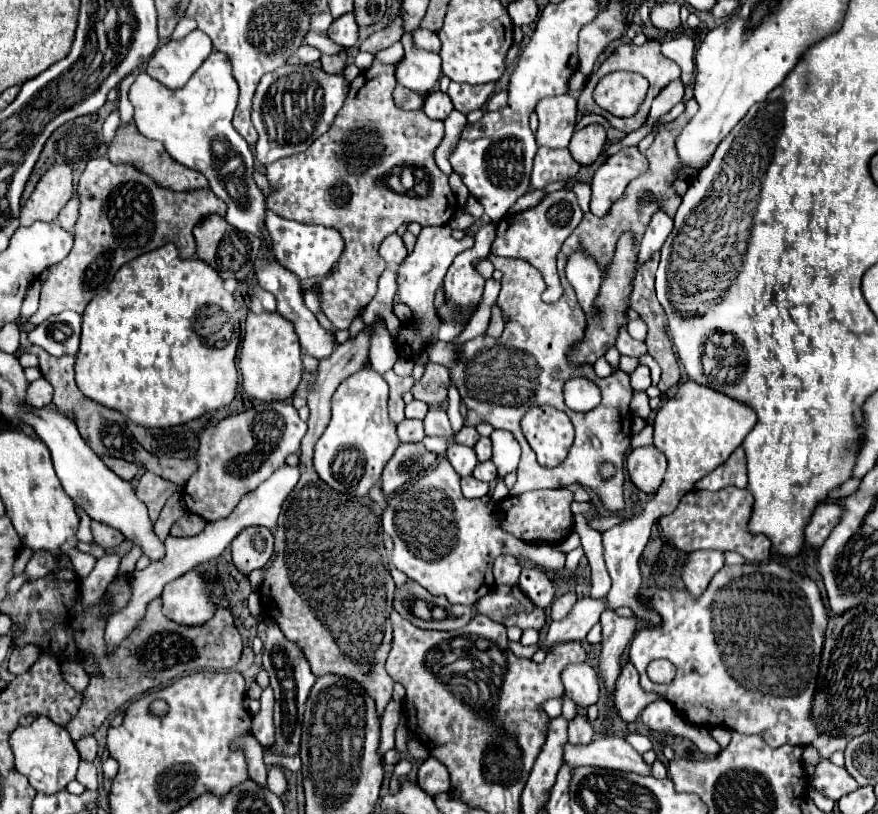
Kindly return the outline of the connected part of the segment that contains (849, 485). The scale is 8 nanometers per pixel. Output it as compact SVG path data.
M850 478L845 484L841 485L839 488L832 490L829 493L829 499L837 500L840 498L847 497L854 493L860 485L860 479Z

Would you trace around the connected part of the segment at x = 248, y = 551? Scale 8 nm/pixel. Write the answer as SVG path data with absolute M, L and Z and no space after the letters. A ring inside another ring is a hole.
M247 528L231 542L231 550L235 568L249 576L269 560L273 552L273 534L267 528Z

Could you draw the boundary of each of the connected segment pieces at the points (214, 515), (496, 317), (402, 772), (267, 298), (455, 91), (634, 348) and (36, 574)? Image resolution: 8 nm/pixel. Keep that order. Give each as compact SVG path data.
M267 402L253 406L241 414L227 416L217 426L209 426L199 434L199 470L189 478L183 498L189 512L203 516L207 522L215 522L225 518L241 500L243 494L255 490L261 482L265 482L279 466L285 464L287 456L297 454L301 448L301 440L307 432L307 424L297 416L297 410L291 402Z
M495 302L492 306L491 319L486 334L494 338L499 338L504 330L504 325L501 310L497 306L497 302Z
M401 759L399 761L399 763L395 766L393 776L389 785L389 792L391 792L391 794L395 794L397 792L397 788L395 788L395 790L391 790L391 784L393 784L393 780L397 782L397 779L399 780L403 777L406 777L410 773L411 769L412 764L410 761L407 761L406 759Z
M255 286L255 296L261 300L261 304L263 304L263 308L265 308L267 312L275 312L275 310L277 310L277 302L275 302L275 296L273 296L271 292Z
M451 82L447 94L449 94L455 110L459 110L461 114L469 114L473 110L485 108L485 104L491 98L493 90L495 90L495 82L493 84L491 82L489 84L477 84L477 86Z
M621 326L619 328L619 336L617 336L617 350L621 352L621 354L629 354L629 356L639 356L639 354L646 354L647 346L644 341L638 342L635 339L629 336L629 332L627 332L627 328L625 326Z
M47 552L33 554L31 560L27 562L27 568L25 568L25 580L31 582L31 580L37 580L37 578L45 576L47 572L53 570L55 564L57 564L57 558L51 558Z

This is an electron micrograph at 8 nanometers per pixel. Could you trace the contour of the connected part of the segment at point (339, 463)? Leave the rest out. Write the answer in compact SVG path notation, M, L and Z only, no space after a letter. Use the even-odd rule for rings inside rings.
M363 368L355 374L351 374L335 390L335 394L331 398L331 408L333 408L331 422L329 422L327 430L323 432L323 436L315 444L315 470L331 488L351 494L351 496L367 496L369 488L375 482L379 482L385 464L391 460L391 456L395 454L395 450L399 446L395 424L387 416L387 398L389 398L387 382L379 374L375 374L375 370L371 370L371 368Z

